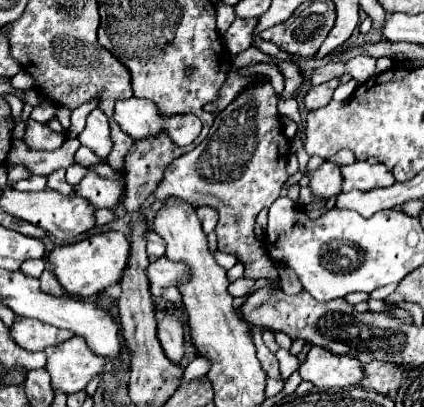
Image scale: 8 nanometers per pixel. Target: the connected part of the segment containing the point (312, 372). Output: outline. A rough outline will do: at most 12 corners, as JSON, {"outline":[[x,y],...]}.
{"outline":[[313,345],[299,373],[323,391],[361,385],[363,363]]}

